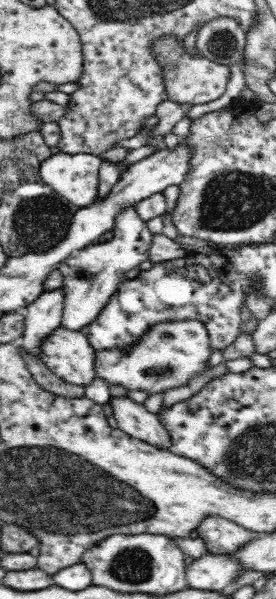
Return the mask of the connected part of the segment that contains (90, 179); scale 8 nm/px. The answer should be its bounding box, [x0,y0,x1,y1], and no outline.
[38,151,102,208]

